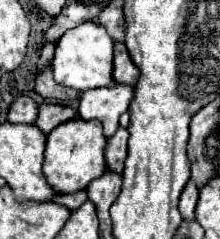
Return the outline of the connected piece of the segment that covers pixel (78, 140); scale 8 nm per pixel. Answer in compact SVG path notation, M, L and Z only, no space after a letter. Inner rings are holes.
M74 118L70 122L64 122L62 126L56 126L48 134L48 142L46 142L44 168L42 168L46 180L60 194L72 194L84 190L88 182L100 178L106 172L104 148L106 148L106 136L102 134L100 122L94 120L86 122L82 118Z

